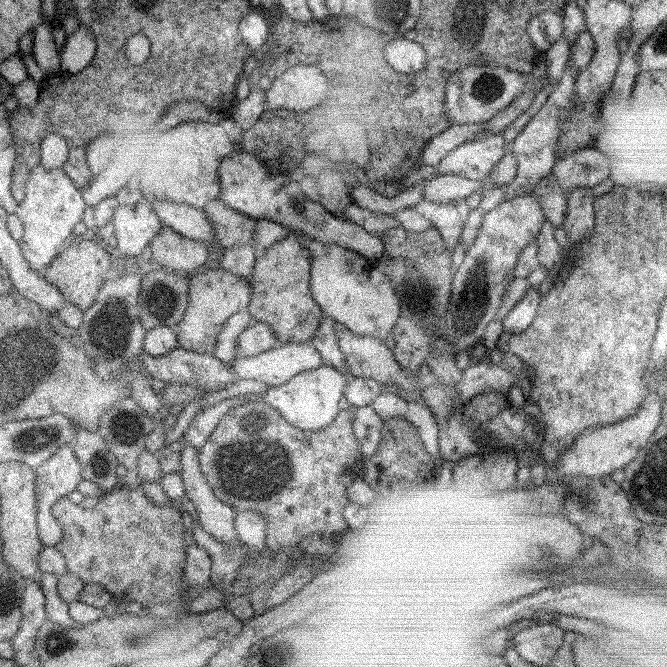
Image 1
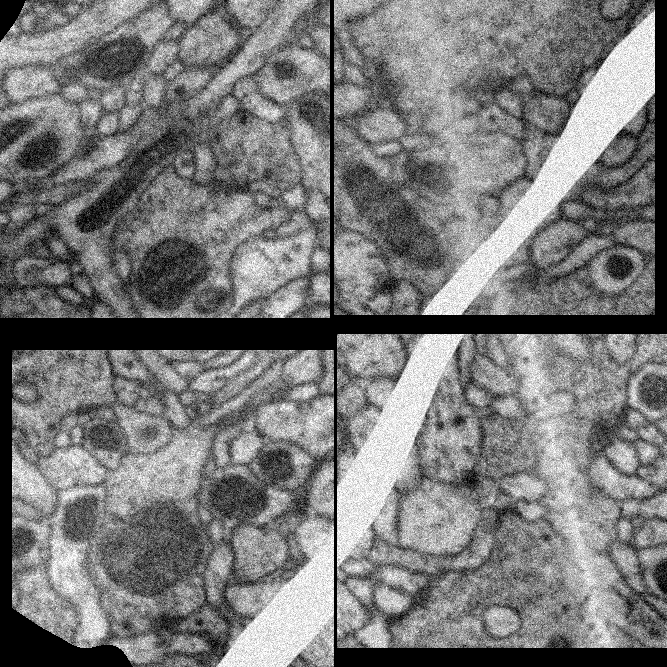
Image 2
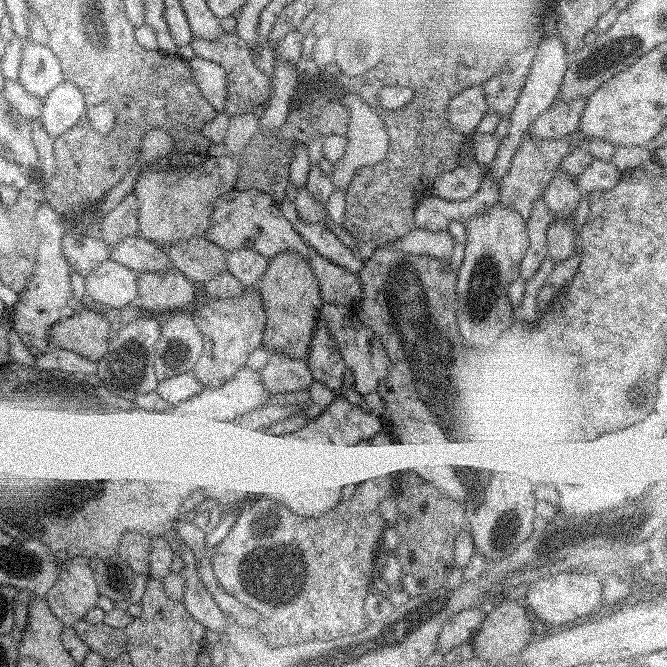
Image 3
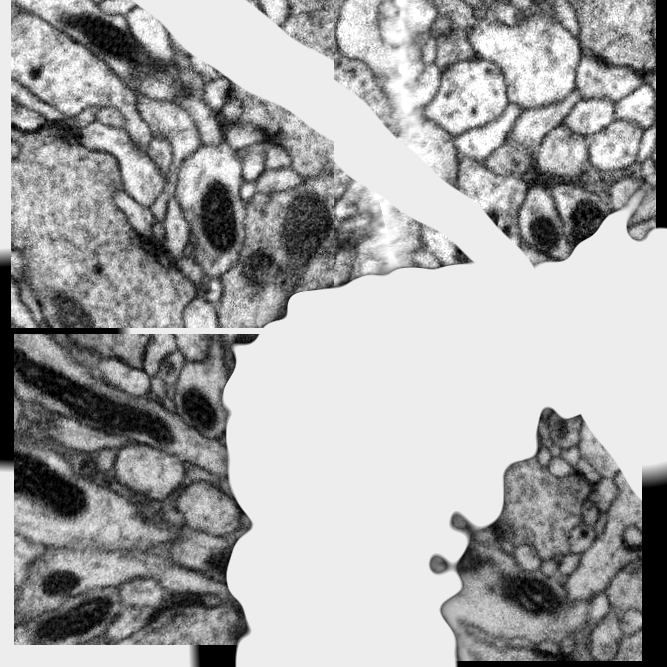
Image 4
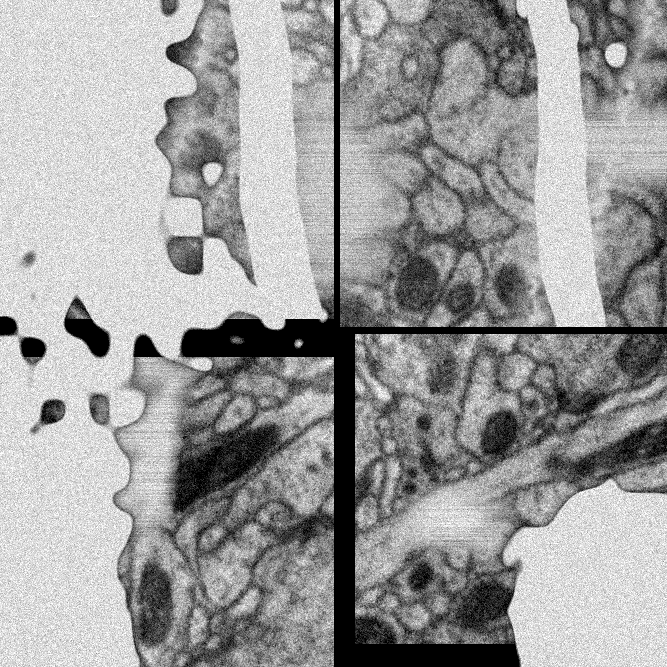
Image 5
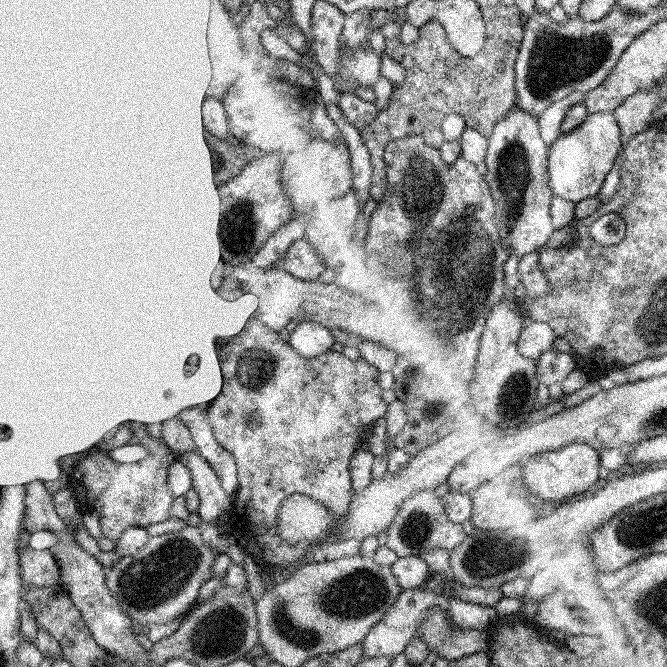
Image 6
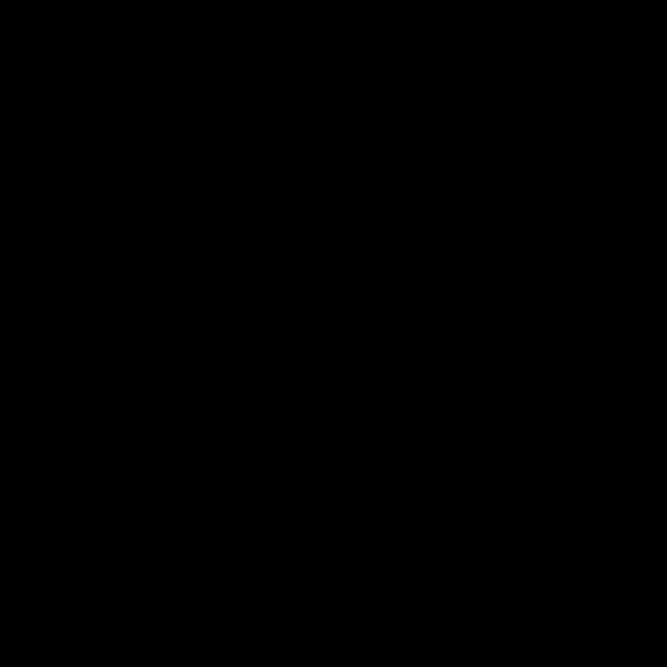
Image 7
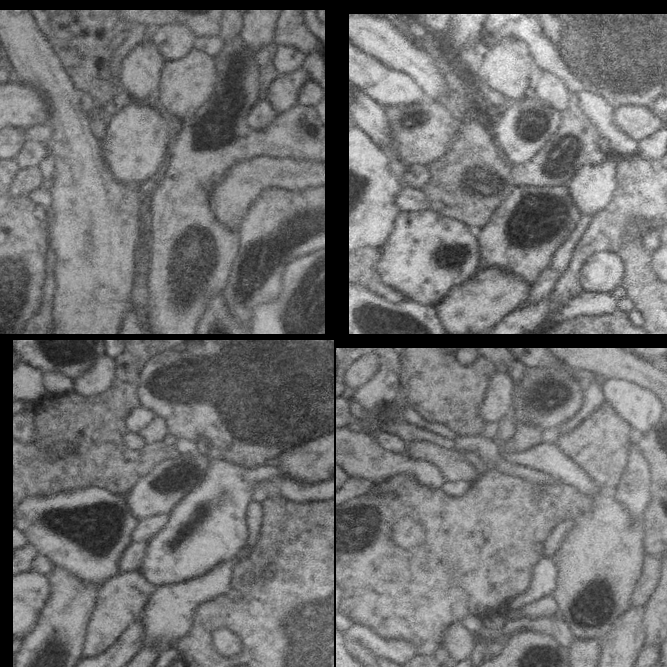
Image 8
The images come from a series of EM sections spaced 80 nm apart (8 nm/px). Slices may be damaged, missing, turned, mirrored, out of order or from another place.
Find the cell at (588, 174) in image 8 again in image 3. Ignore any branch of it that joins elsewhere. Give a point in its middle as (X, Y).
(175, 390)

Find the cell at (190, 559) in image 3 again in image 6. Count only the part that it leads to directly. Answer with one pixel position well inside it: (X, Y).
(212, 500)

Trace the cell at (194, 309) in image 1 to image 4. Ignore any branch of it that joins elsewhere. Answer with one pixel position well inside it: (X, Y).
(488, 205)

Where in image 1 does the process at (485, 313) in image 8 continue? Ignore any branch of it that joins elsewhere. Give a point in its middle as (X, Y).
(280, 293)

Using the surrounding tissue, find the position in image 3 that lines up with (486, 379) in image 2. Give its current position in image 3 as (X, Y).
(317, 218)

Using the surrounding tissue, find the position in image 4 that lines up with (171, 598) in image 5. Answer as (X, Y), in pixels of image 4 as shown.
(199, 197)

